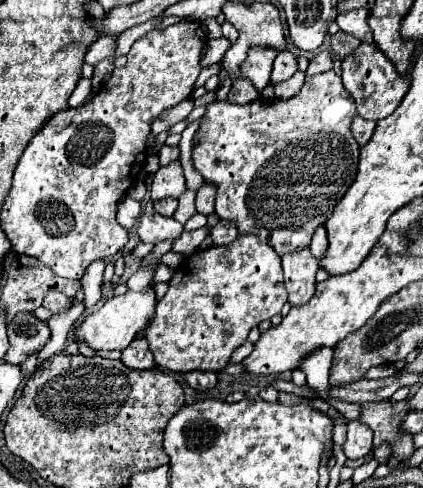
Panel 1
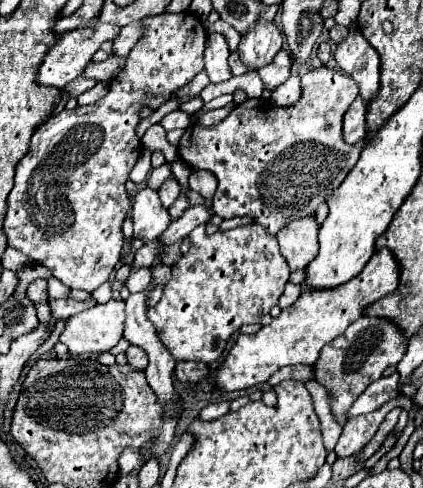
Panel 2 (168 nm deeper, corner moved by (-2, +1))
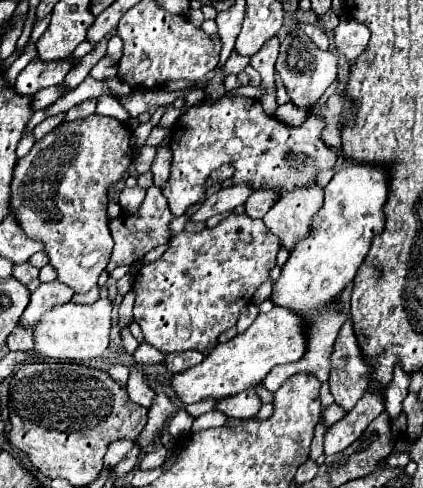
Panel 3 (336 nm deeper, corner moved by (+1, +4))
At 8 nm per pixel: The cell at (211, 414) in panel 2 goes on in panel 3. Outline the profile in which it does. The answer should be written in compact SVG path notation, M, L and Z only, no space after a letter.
M179 409L179 411L173 415L173 419L169 421L167 429L169 429L169 433L171 433L173 437L185 437L185 435L191 433L193 421L195 421L193 415L189 415L185 409Z

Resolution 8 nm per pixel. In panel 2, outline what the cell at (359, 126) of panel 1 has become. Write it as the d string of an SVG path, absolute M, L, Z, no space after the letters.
M358 96L350 104L348 112L344 114L344 128L342 128L344 142L358 144L358 142L362 142L366 138L366 118L364 118L364 114L366 114L366 104Z

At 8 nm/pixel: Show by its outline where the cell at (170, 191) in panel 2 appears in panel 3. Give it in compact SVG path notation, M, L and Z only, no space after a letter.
M161 147L153 165L151 165L151 173L153 173L153 181L157 187L165 187L165 183L169 181L171 175L171 149L169 147Z

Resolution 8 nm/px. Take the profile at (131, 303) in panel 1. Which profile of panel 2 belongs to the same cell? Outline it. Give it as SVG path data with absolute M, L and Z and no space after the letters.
M110 300L96 304L66 320L60 342L70 354L106 352L118 344L124 330L124 302Z

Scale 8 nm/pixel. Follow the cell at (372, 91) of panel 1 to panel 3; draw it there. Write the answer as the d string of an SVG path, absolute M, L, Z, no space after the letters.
M341 15L341 23L335 29L335 47L337 51L349 61L355 63L361 53L365 53L369 43L369 29L365 25L357 23L349 15Z

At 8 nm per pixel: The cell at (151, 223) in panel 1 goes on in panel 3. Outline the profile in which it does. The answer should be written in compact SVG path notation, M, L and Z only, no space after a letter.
M125 187L125 189L121 191L119 205L121 205L121 209L123 209L125 213L133 215L133 213L139 211L143 199L145 199L145 189L141 189L141 187Z

